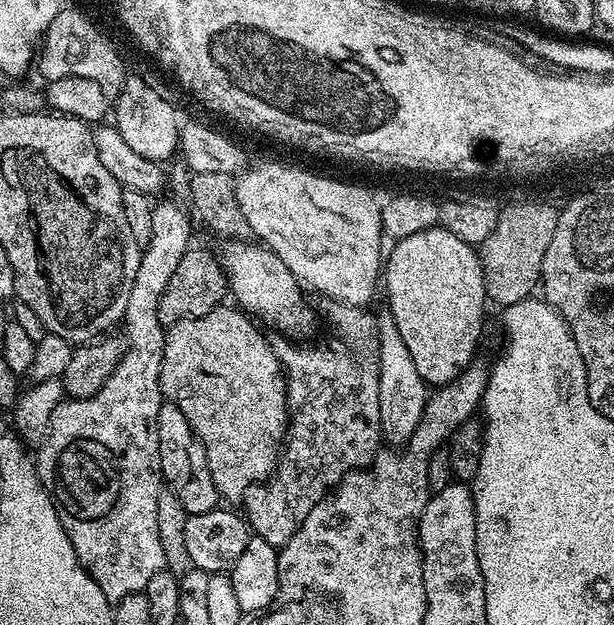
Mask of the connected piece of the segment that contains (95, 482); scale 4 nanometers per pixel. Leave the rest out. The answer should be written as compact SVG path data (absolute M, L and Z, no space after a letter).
M168 200L162 201L161 204L157 203L152 209L150 242L140 253L138 274L134 274L134 290L130 290L130 302L126 302L126 314L122 321L122 335L126 341L126 347L122 358L118 362L114 374L110 374L110 378L102 386L102 390L98 390L98 394L85 400L65 399L58 405L48 427L48 436L43 444L39 445L37 452L40 453L35 453L34 456L36 473L39 474L42 486L47 490L48 496L52 500L54 510L58 514L58 522L62 522L62 530L66 530L66 538L70 538L70 546L74 546L74 554L78 558L78 562L87 570L90 578L94 578L94 582L98 582L102 594L106 594L106 598L110 602L121 600L135 592L143 592L146 582L150 582L150 578L154 578L154 574L163 572L166 568L157 527L158 500L162 491L160 455L158 454L158 410L162 403L160 371L162 370L162 354L164 353L164 337L166 335L165 325L158 322L158 298L162 298L162 294L166 290L166 282L170 282L170 274L174 274L178 262L182 262L182 254L186 254L186 250L192 243L192 224L188 221L187 214L178 205L171 204Z

